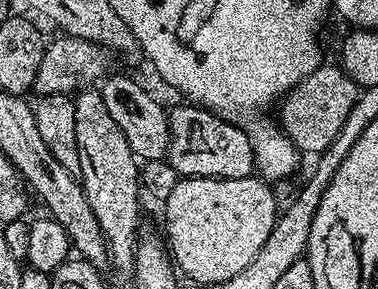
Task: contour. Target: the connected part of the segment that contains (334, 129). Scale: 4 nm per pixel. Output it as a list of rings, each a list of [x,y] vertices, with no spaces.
[[[323,64],[299,86],[293,86],[289,94],[281,99],[277,107],[279,108],[277,121],[282,131],[303,155],[323,154],[332,144],[332,140],[340,136],[340,128],[344,128],[344,120],[348,120],[348,112],[352,112],[352,104],[356,104],[359,93],[358,83],[346,75],[341,65]]]

